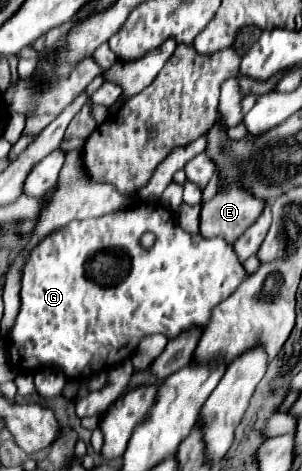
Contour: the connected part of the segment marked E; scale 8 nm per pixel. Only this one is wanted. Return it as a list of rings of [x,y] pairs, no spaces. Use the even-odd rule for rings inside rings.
[[[224,188],[216,196],[202,204],[200,212],[200,234],[218,236],[222,234],[230,244],[260,216],[266,200],[244,192],[244,188]]]

